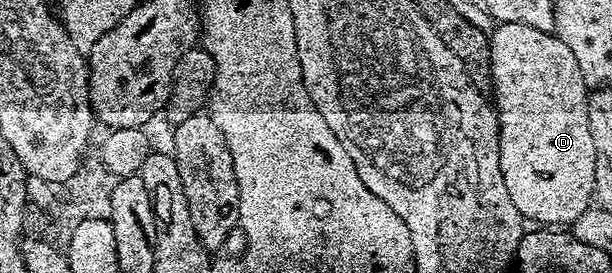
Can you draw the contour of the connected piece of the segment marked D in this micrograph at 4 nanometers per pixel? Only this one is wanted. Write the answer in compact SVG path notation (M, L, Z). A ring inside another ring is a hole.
M502 21L489 33L489 76L499 123L499 163L503 171L503 183L507 183L507 191L511 194L511 203L519 207L526 222L537 221L533 223L541 227L572 226L573 221L579 219L579 215L583 215L583 211L591 208L595 201L595 143L591 143L591 127L587 119L590 90L586 86L584 75L579 71L579 63L575 63L571 47L567 47L567 43L563 43L553 33L544 33L523 23Z

